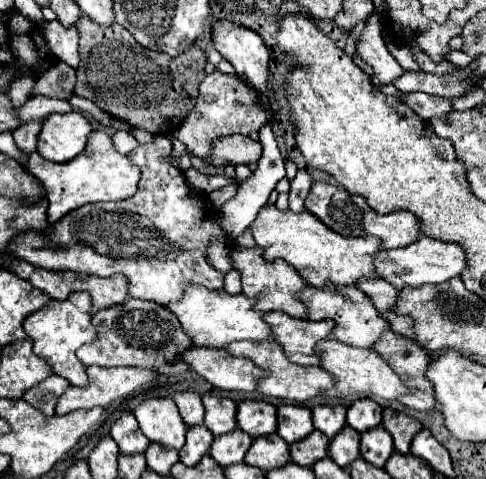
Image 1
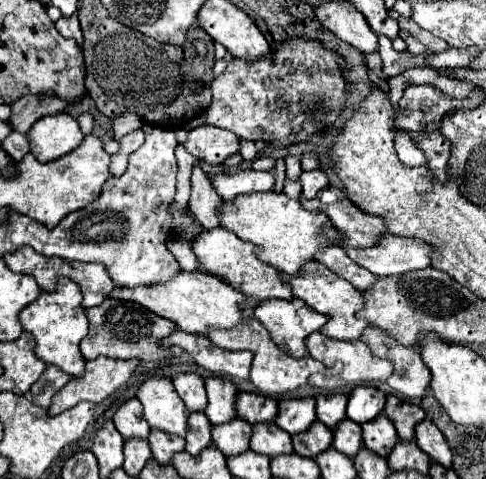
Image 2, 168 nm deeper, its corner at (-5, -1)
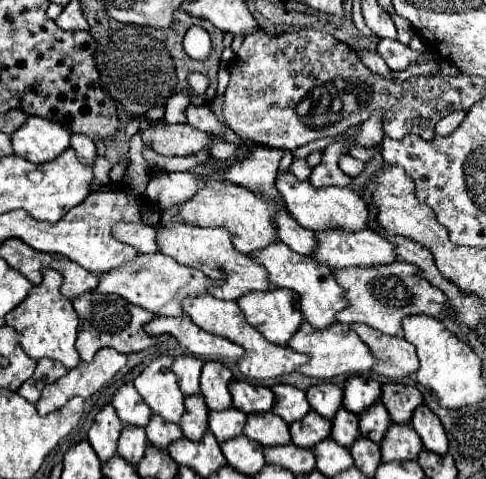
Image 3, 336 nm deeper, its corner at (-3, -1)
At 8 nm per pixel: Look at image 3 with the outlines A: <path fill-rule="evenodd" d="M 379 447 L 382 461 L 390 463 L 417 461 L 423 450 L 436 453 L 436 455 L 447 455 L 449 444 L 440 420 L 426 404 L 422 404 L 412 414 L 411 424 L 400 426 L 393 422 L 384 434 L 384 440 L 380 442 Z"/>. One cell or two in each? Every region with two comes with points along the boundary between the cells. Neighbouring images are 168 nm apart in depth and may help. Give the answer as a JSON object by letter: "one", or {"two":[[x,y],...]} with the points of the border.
{"A":{"two":[[411,424],[413,430],[419,436],[423,449]]}}

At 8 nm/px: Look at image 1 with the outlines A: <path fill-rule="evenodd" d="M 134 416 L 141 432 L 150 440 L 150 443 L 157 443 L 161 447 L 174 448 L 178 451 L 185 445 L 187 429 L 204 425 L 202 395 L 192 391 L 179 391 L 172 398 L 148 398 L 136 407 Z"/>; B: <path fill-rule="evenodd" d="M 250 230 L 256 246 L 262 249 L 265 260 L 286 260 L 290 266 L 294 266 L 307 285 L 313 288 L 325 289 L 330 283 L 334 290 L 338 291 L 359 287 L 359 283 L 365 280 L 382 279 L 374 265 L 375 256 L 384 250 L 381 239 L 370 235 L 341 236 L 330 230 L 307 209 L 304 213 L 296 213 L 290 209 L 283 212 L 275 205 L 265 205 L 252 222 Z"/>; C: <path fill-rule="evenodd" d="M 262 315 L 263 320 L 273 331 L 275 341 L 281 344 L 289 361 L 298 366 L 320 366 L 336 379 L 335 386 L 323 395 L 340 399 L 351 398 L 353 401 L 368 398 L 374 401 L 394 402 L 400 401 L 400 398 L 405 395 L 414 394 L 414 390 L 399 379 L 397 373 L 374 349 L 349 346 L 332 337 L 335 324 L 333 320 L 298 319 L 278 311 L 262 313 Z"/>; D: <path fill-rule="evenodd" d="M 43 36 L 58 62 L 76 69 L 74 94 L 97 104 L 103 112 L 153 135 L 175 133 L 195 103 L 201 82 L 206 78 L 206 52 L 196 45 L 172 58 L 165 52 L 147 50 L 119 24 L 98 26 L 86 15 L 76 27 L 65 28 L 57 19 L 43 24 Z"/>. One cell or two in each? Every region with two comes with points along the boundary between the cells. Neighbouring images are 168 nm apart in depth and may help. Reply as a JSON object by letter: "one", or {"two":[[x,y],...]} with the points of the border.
{"A":{"two":[[172,398],[182,421],[188,427]]},"B":"one","C":{"two":[[330,336],[322,339],[315,346],[315,352],[319,357],[320,365]]},"D":{"two":[[76,27],[79,57],[76,68]]}}

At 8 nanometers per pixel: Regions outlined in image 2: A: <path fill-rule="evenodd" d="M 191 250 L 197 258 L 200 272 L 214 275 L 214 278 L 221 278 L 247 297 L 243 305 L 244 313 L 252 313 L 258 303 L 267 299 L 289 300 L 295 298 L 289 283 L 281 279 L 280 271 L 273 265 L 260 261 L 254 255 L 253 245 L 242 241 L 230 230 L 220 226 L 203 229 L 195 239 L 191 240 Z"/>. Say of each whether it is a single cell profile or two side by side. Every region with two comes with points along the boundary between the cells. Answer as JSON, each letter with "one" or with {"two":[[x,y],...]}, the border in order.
{"A":"one"}

